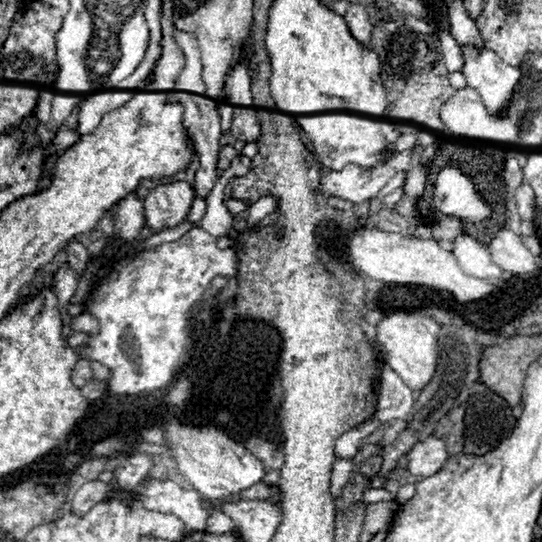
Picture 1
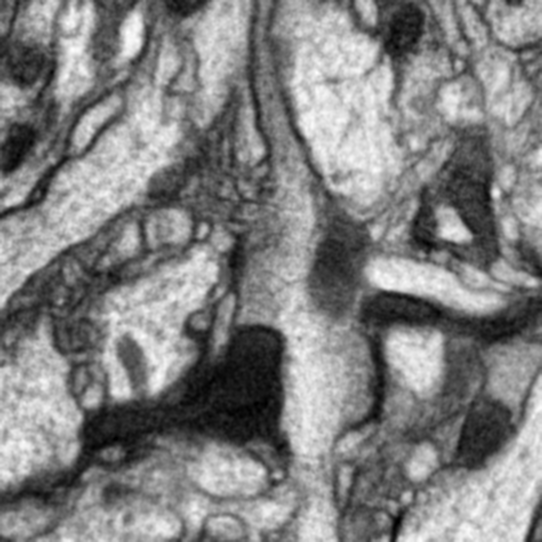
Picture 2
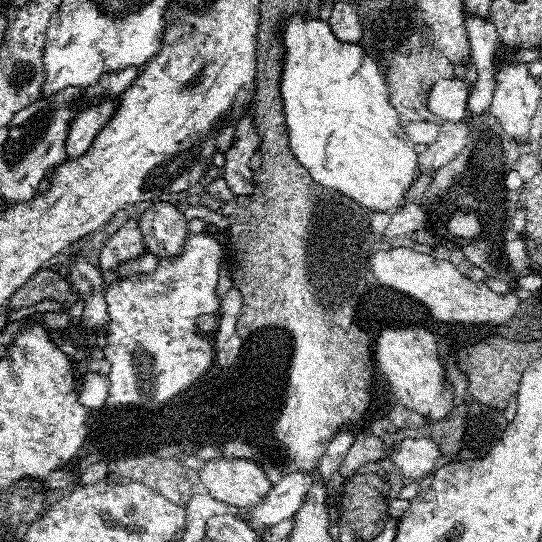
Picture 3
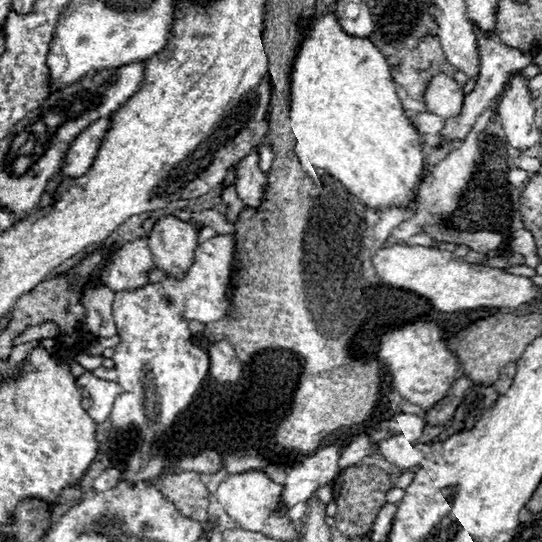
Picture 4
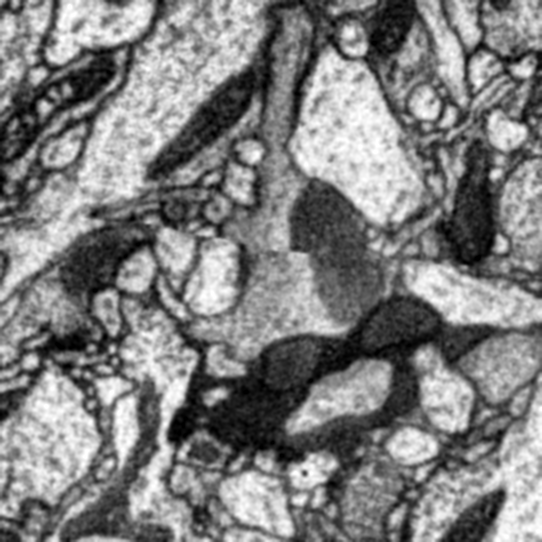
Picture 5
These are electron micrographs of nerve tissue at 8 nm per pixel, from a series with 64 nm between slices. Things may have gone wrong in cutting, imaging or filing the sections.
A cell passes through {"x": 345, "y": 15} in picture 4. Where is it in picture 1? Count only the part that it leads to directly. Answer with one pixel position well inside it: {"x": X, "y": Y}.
{"x": 359, "y": 22}

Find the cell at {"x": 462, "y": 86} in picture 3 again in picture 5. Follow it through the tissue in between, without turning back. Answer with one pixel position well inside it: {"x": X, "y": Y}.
{"x": 425, "y": 102}

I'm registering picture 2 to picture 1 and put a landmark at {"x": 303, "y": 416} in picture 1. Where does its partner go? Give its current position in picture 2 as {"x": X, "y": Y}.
{"x": 303, "y": 414}

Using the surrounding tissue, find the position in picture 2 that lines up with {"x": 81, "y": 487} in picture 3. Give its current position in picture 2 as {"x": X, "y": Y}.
{"x": 83, "y": 501}

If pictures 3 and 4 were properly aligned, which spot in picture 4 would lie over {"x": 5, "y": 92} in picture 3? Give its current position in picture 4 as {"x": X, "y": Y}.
{"x": 9, "y": 99}

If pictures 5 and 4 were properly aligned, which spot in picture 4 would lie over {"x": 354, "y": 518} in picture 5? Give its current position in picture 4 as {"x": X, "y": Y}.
{"x": 352, "y": 520}

